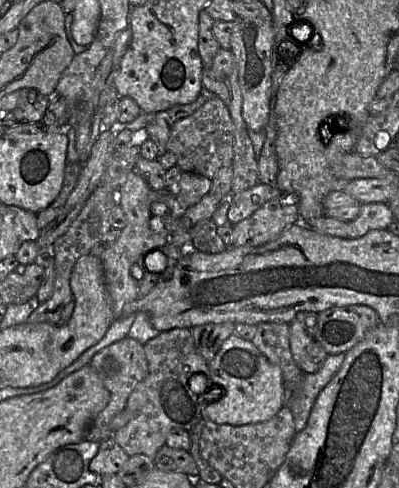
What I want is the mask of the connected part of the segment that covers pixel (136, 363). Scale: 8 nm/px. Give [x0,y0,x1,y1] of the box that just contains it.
[85,336,148,442]

